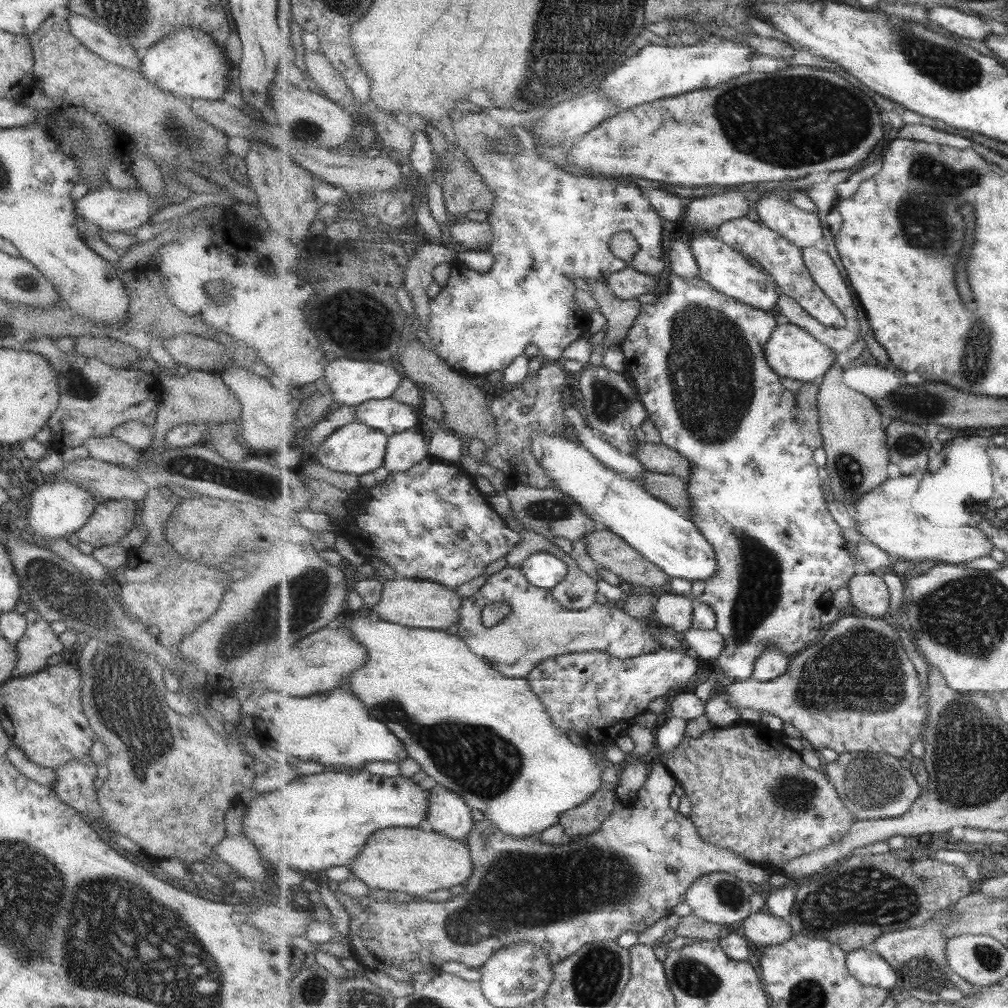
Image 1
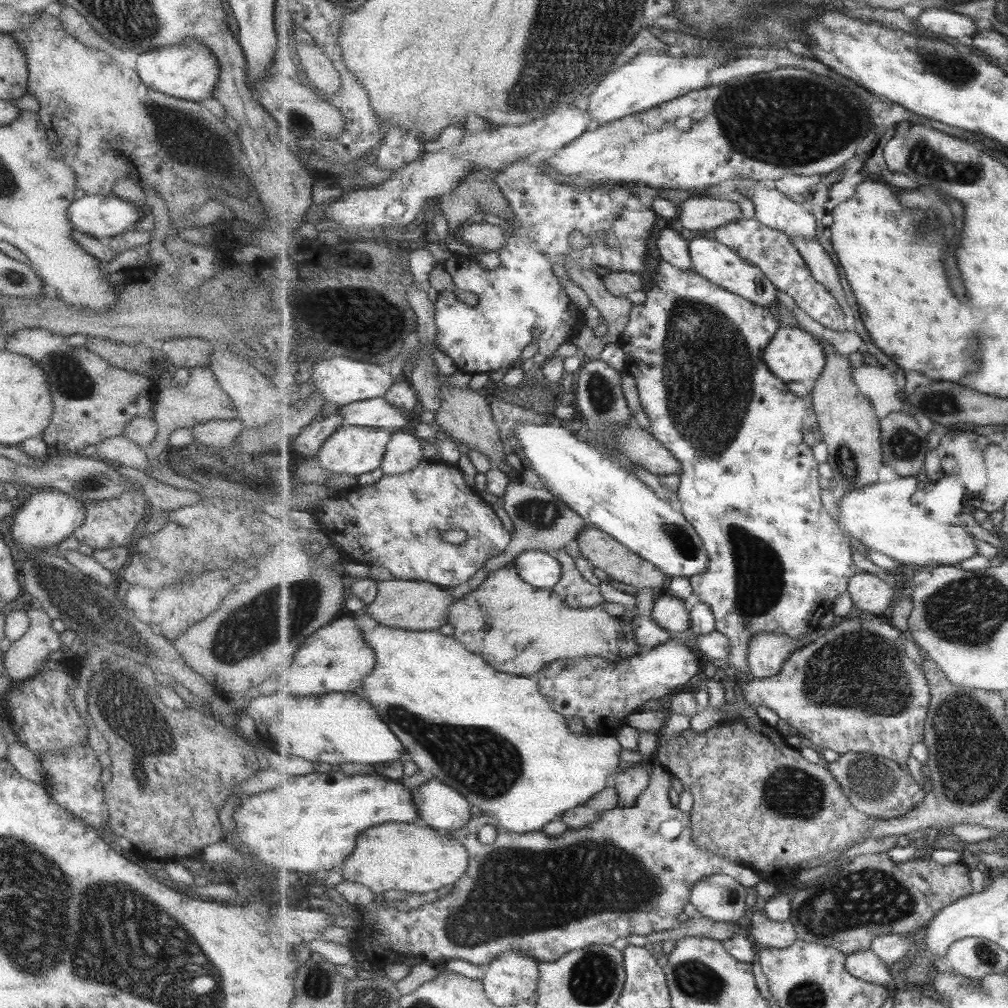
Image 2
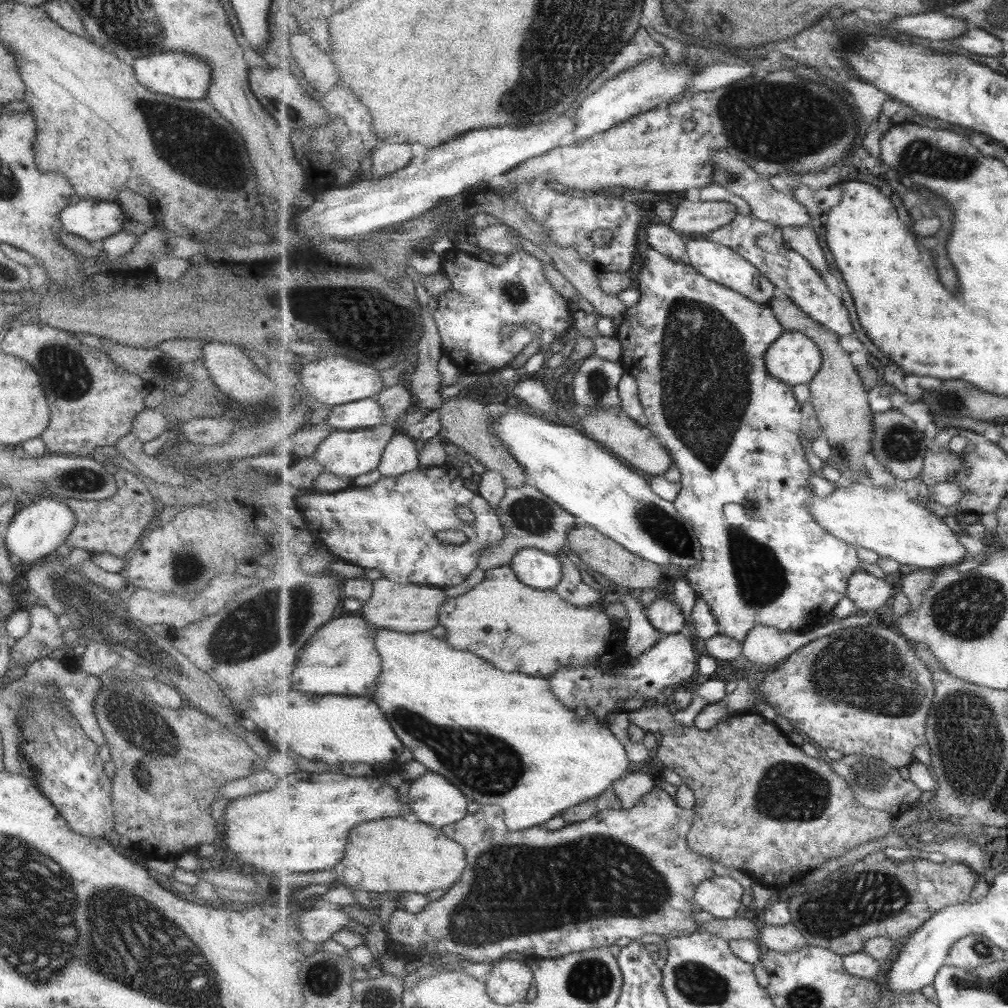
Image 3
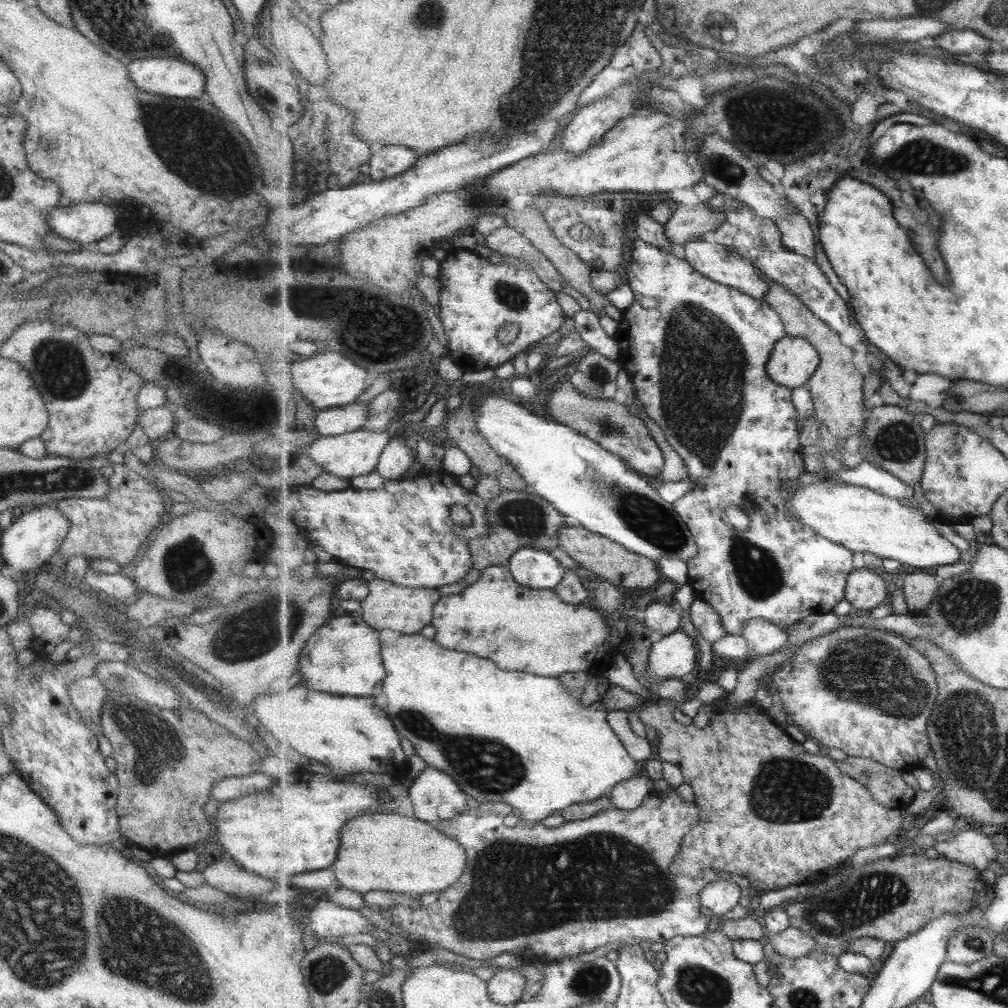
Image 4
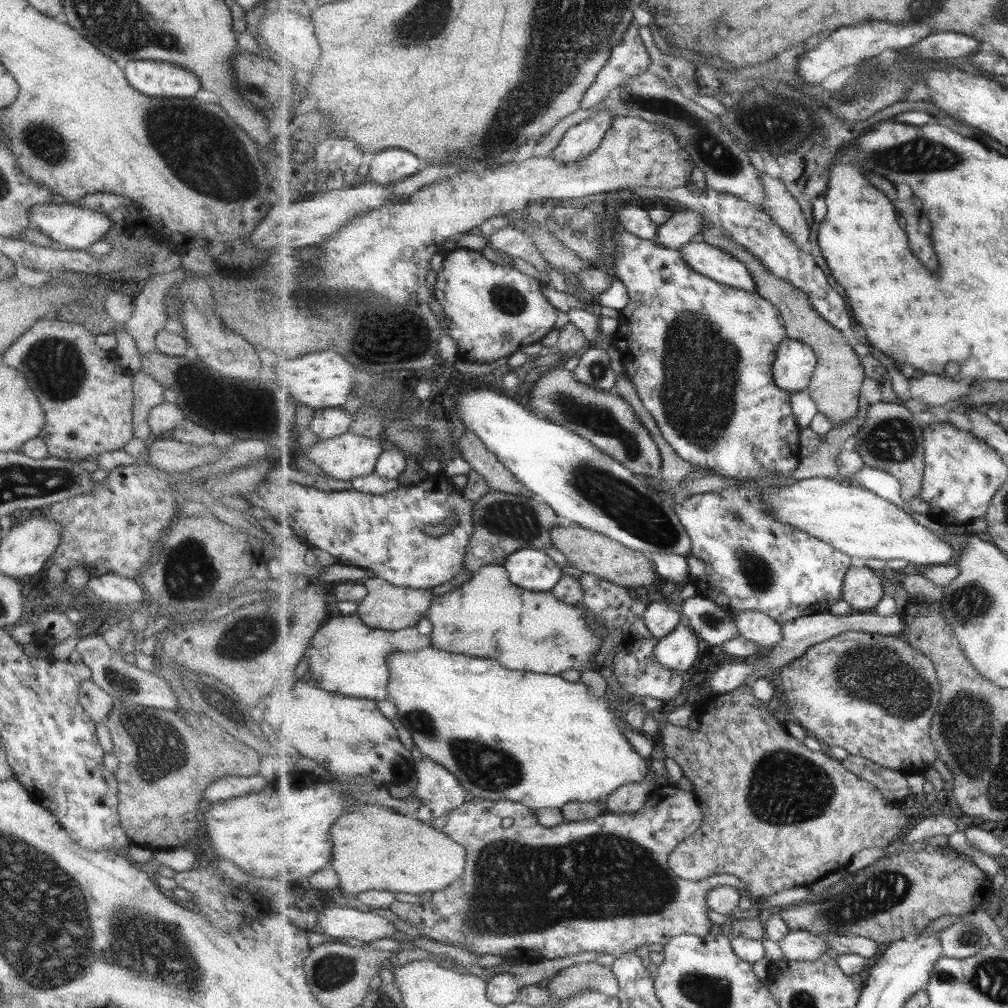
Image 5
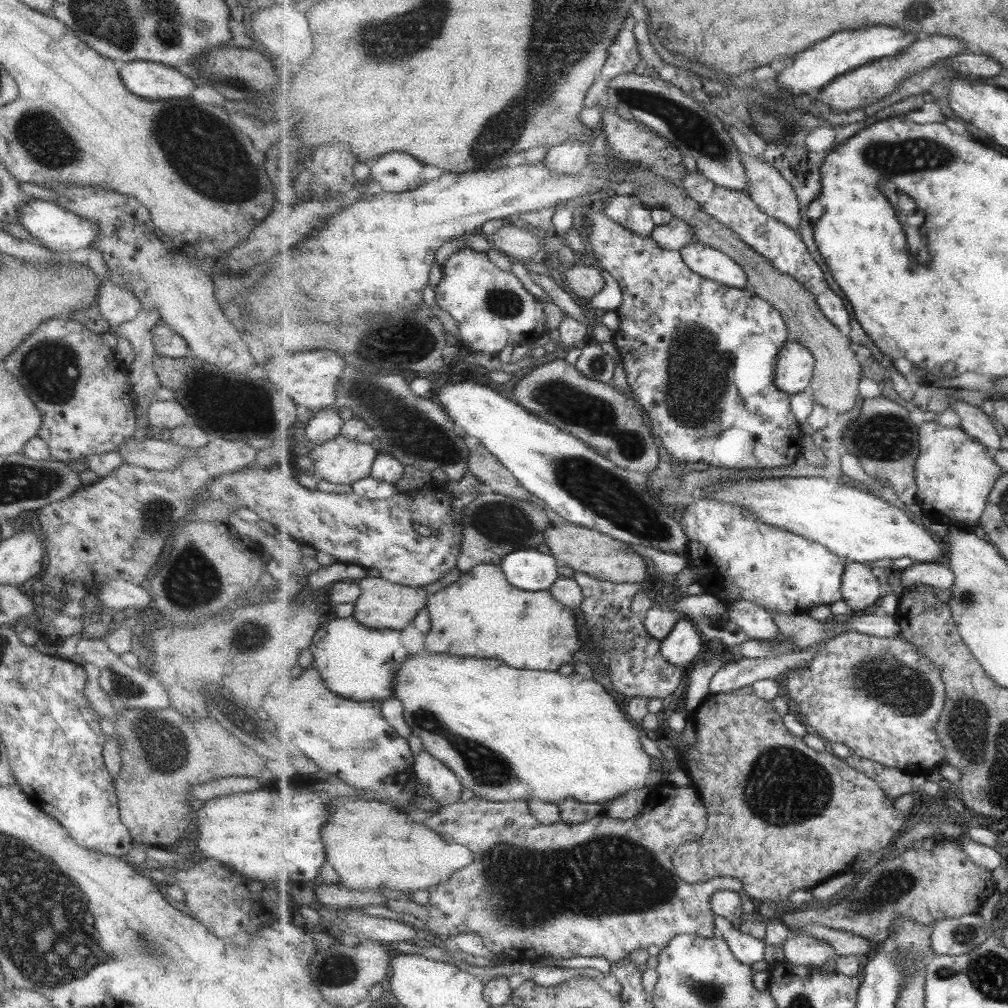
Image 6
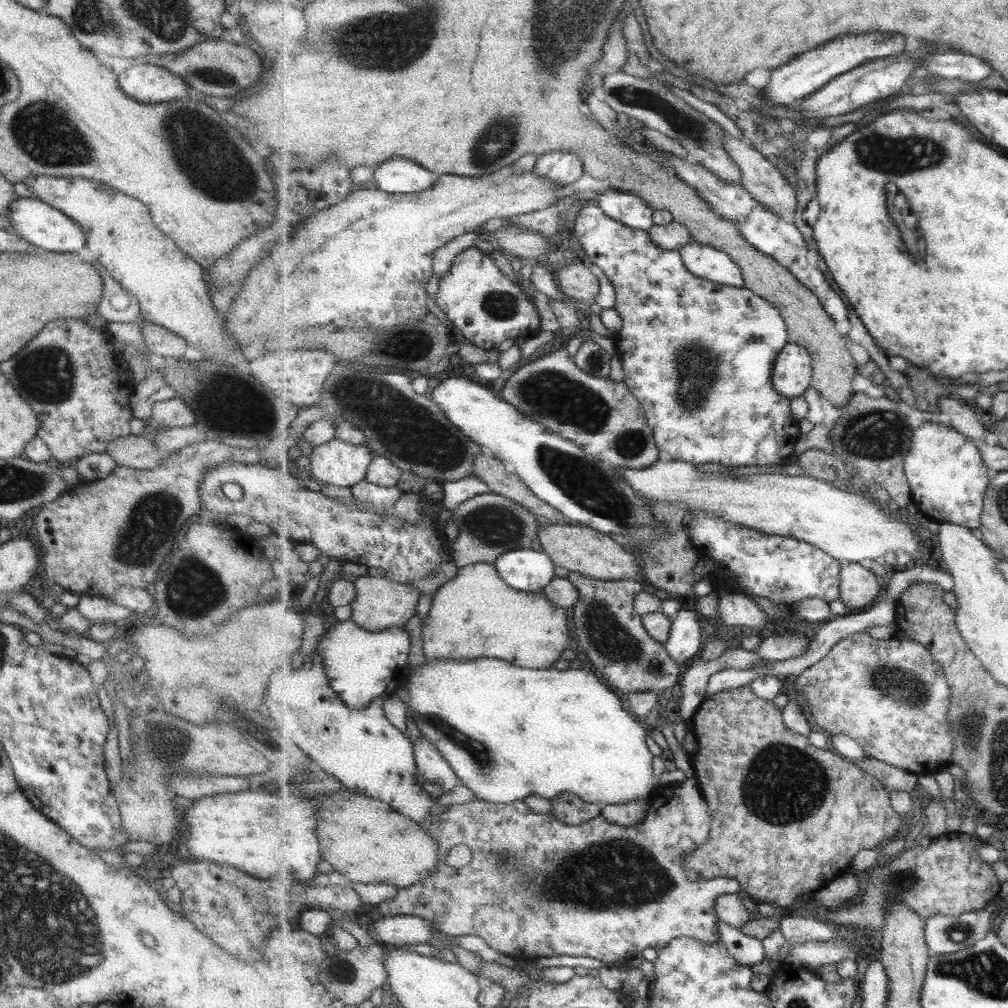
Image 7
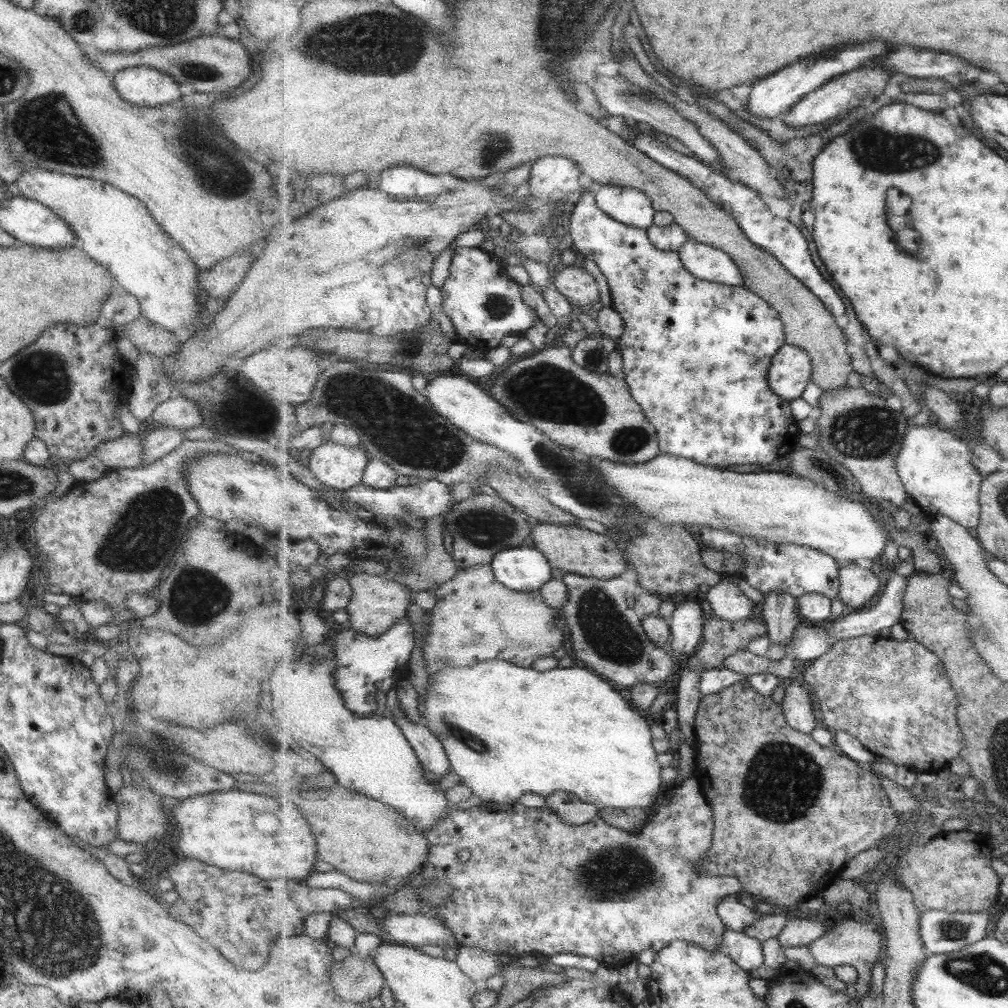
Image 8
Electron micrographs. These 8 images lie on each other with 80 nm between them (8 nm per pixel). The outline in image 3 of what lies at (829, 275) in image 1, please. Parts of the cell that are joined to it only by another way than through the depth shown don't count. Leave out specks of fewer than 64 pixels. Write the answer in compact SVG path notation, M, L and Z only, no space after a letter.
M784 226L782 227L785 242L793 249L801 253L821 273L829 274L827 266L829 259L826 257L820 237L817 231L809 226Z

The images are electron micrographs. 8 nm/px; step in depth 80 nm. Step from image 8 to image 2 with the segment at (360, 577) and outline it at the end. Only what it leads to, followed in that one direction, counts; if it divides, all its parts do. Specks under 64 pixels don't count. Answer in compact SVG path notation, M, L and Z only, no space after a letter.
M391 579L378 582L377 598L366 604L366 612L378 623L413 631L437 631L449 623L450 606L457 598L448 588L433 582L405 581Z

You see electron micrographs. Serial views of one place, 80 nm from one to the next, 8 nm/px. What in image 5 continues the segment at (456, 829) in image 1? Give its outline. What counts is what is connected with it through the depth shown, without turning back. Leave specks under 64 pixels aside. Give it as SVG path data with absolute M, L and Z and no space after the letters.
M423 756L415 763L418 779L413 794L420 802L417 818L431 822L465 803L466 788L446 766Z

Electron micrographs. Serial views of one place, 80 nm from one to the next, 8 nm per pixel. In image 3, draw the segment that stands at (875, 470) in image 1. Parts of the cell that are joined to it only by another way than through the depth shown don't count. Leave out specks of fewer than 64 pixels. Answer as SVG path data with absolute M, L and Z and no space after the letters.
M773 297L768 305L782 322L785 331L806 334L822 351L823 364L818 375L809 384L810 400L815 408L817 422L833 449L830 459L832 467L842 475L835 486L846 487L857 481L865 481L865 478L868 478L867 457L873 456L871 452L872 440L875 439L875 414L869 403L869 391L863 386L862 371L853 366L849 358L850 352L840 342L840 335L811 318L793 299Z

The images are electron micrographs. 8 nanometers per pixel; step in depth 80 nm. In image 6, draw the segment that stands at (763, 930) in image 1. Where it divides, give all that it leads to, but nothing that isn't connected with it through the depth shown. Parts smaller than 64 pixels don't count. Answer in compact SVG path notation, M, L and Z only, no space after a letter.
M793 933L781 947L782 959L799 966L821 967L827 960L837 959L839 956L830 943L821 941L812 934Z

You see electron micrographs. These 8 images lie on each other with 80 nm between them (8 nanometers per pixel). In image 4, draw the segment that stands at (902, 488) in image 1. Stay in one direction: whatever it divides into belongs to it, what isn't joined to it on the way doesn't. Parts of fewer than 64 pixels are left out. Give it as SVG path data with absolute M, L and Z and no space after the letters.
M823 476L818 483L805 482L788 496L788 506L796 517L819 535L846 546L854 552L870 552L882 559L898 560L917 568L958 563L961 552L937 528L929 523L920 509L907 507L907 501L879 494L879 491Z

